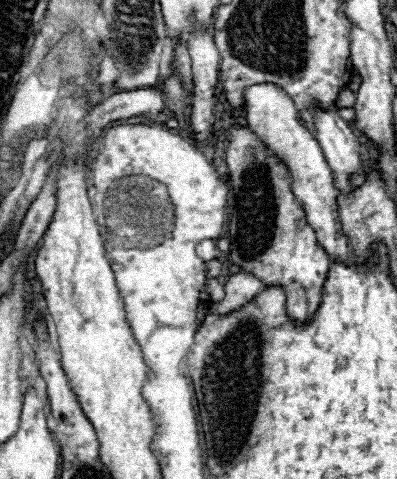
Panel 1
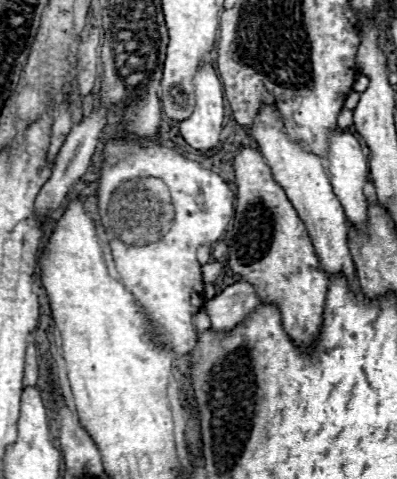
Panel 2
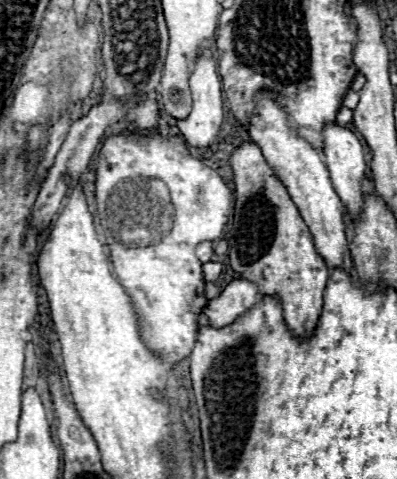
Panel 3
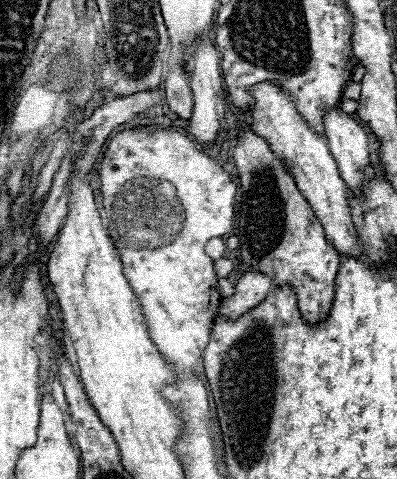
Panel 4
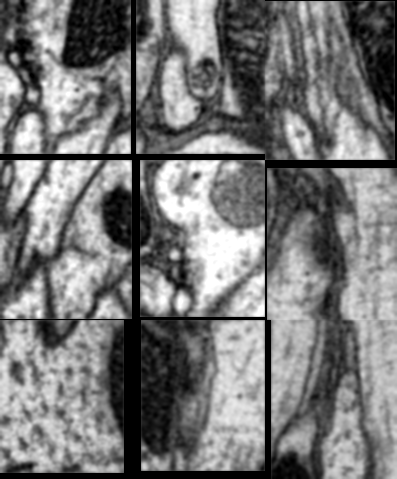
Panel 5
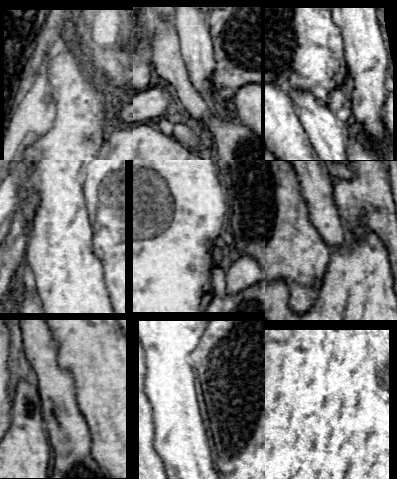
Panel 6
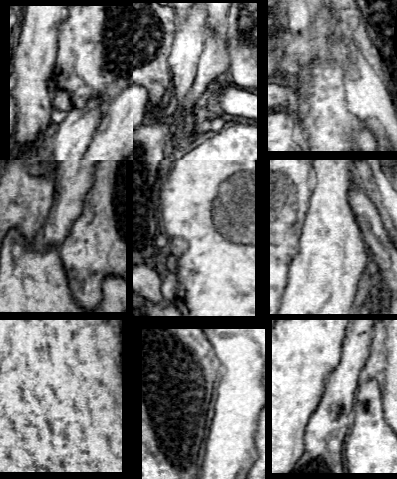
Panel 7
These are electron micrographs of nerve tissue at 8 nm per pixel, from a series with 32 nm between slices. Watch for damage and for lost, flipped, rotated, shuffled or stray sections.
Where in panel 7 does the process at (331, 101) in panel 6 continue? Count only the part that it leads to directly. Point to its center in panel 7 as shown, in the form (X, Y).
(61, 100)

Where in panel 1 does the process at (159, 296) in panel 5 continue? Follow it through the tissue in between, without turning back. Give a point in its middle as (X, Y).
(241, 288)

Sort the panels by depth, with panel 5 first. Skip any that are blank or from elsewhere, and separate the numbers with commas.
5, 2, 3, 4, 1, 7, 6

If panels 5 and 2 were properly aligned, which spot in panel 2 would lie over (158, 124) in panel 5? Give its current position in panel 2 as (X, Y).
(224, 147)

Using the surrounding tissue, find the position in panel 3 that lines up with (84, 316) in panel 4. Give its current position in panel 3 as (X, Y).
(71, 312)

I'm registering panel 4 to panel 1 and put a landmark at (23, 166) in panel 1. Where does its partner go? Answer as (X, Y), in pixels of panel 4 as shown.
(29, 173)

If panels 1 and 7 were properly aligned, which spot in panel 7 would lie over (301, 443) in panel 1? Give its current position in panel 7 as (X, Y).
(84, 436)

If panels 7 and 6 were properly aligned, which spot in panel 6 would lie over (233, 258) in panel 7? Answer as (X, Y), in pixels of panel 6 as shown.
(152, 254)

